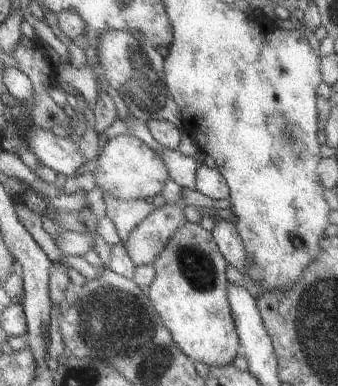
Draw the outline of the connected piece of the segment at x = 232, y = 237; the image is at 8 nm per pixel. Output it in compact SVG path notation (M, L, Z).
M217 214L212 218L214 218L214 228L211 233L213 234L214 242L218 245L227 264L244 273L244 270L249 266L248 256L246 256L244 244L240 242L240 236L236 232L234 223L225 221Z

